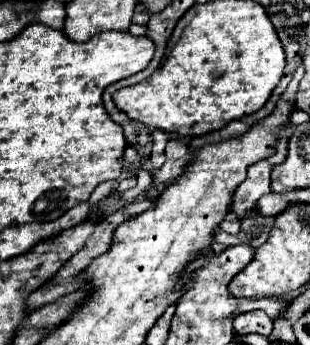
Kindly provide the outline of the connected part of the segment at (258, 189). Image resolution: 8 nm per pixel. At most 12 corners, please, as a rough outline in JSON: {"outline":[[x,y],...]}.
{"outline":[[287,137],[275,153],[253,163],[235,191],[237,215],[253,205],[271,193],[271,169],[287,157]]}

